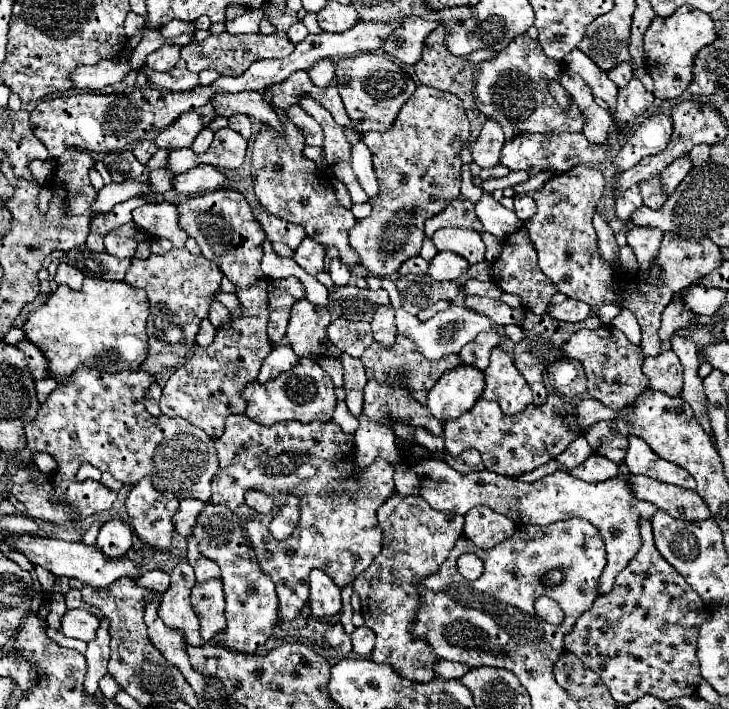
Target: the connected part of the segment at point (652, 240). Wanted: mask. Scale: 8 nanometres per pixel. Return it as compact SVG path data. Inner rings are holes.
M632 226L628 232L628 244L634 248L634 254L640 264L640 272L648 276L648 266L652 258L656 258L656 252L660 250L660 230L650 226Z

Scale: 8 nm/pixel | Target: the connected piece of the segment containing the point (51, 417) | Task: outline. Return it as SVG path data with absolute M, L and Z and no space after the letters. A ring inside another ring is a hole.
M80 368L70 380L68 386L56 388L40 406L36 418L24 426L30 452L48 452L58 464L52 476L54 490L48 496L50 502L66 502L80 514L76 522L98 514L86 510L86 502L70 500L70 490L76 482L74 474L82 462L88 462L98 470L108 470L116 480L132 486L146 476L166 498L210 500L210 482L218 470L214 440L184 418L168 418L164 414L156 418L148 414L144 394L154 382L150 374L144 374L142 370L104 374L100 370Z

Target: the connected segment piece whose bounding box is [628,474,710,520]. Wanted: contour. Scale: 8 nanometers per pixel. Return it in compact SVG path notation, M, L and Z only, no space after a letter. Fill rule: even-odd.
M634 474L628 476L628 484L632 494L638 500L646 500L658 506L672 518L706 520L710 516L708 508L704 506L704 500L698 494L694 494L694 490L684 490L678 486L670 486L670 484L664 484L646 476L634 476Z

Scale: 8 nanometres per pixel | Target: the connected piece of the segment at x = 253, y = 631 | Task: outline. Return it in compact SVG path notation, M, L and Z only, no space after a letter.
M206 502L204 510L200 512L192 528L192 536L198 540L200 554L214 560L222 570L228 626L224 634L216 638L216 644L222 644L224 648L234 652L254 654L270 638L272 628L276 626L278 620L278 596L272 578L268 578L268 574L262 572L238 516L224 504Z

